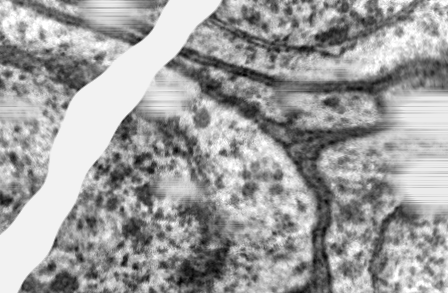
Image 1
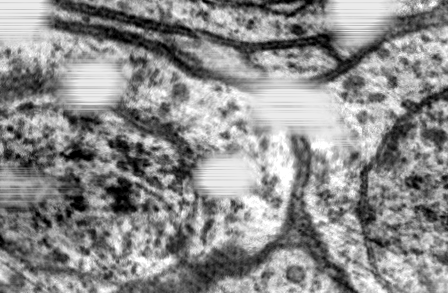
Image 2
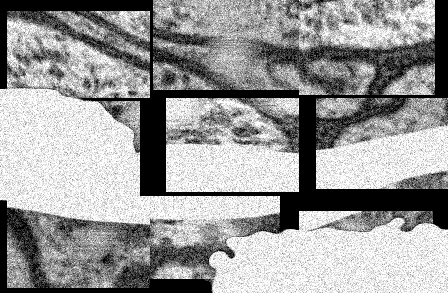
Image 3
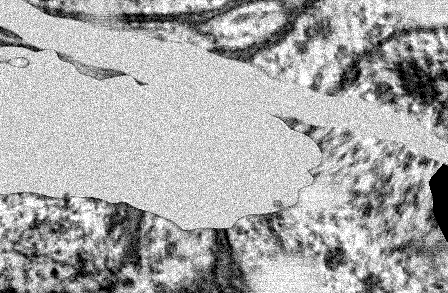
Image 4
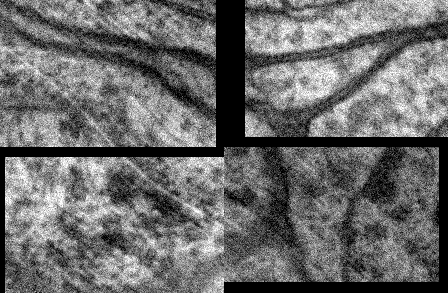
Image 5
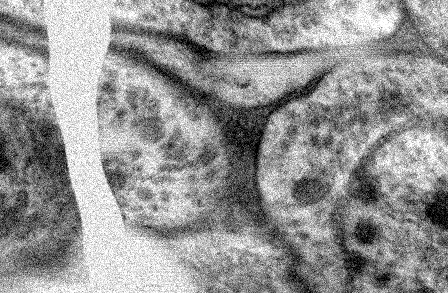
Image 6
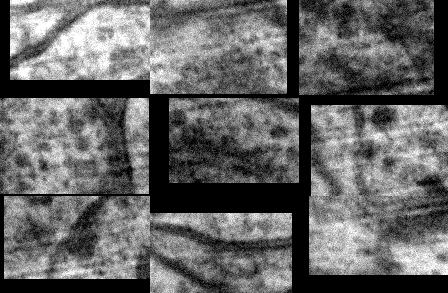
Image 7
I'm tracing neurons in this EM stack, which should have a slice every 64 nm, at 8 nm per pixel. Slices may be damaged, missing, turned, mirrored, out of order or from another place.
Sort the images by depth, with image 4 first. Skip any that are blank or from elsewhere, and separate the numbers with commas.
4, 1, 2, 5, 7, 6, 3

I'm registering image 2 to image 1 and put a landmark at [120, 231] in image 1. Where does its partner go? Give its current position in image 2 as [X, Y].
[110, 204]

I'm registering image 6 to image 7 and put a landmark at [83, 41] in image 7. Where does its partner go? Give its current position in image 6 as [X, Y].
[349, 83]

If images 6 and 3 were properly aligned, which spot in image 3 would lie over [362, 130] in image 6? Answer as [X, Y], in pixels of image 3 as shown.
[437, 181]

